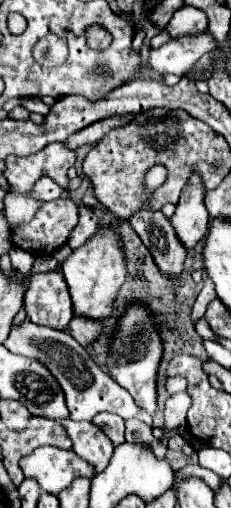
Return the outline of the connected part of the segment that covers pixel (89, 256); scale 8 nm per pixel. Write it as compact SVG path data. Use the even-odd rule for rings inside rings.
M114 218L112 224L100 226L96 234L92 234L80 248L72 250L72 254L62 262L62 274L70 288L70 296L74 302L74 314L102 320L112 314L112 304L120 286L126 278L126 254L122 234L118 232L120 224L128 218Z

